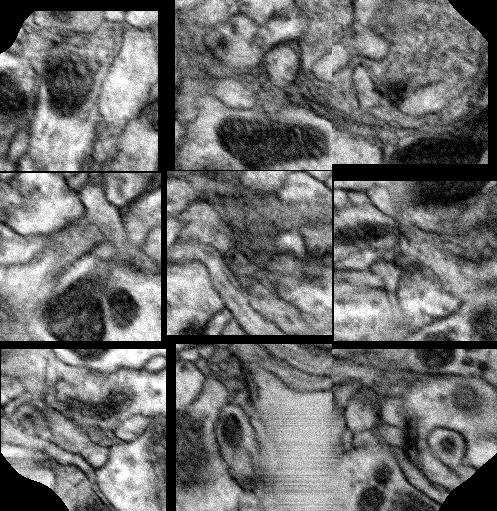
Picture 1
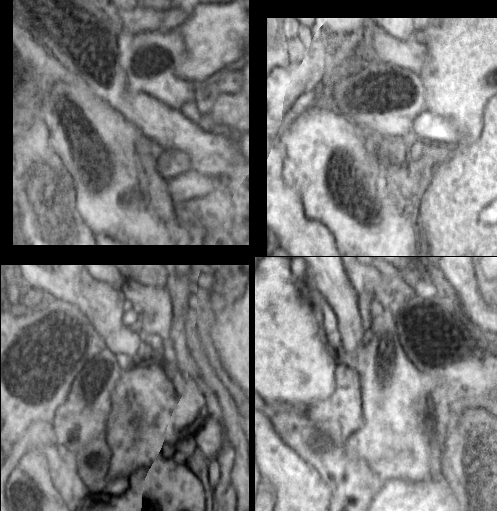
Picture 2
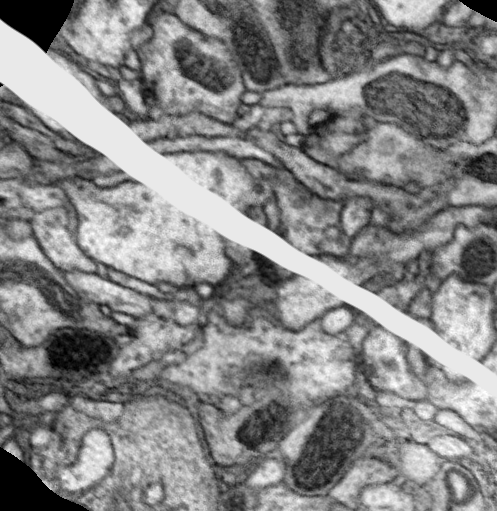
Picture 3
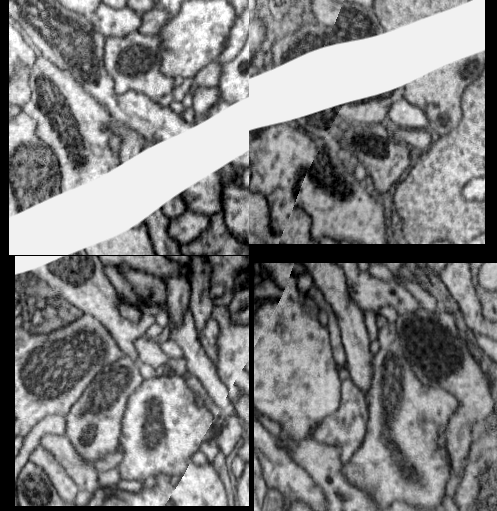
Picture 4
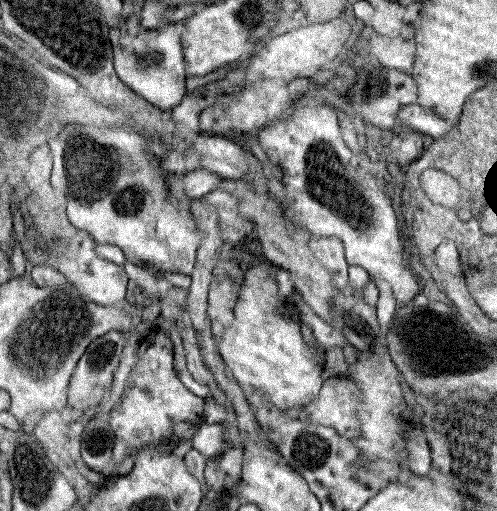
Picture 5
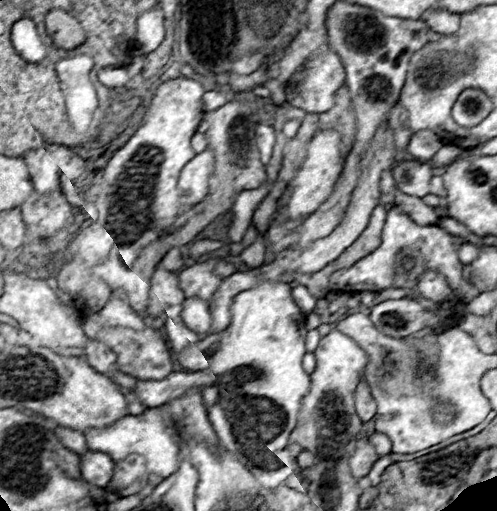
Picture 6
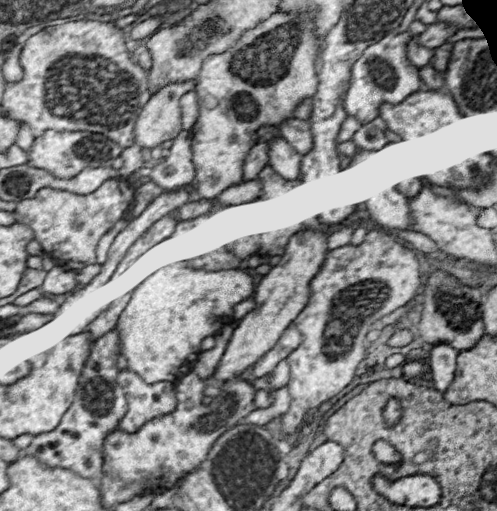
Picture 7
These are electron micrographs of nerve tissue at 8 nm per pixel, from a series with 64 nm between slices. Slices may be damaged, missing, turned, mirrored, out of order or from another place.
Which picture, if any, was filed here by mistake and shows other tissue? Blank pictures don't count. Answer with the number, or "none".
none

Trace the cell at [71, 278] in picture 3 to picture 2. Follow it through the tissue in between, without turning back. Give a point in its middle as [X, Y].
[313, 246]

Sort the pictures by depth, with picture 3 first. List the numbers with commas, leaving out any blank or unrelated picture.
3, 4, 2, 7, 5, 1, 6

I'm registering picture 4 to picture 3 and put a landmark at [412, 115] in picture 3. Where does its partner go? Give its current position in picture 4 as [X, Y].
[47, 185]

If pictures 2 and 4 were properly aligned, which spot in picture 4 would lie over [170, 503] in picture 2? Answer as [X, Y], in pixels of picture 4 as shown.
[193, 501]

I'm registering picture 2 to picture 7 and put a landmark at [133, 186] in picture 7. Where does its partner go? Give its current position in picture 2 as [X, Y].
[149, 354]

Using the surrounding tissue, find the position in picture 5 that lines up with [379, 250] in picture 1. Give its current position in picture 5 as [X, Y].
[346, 340]

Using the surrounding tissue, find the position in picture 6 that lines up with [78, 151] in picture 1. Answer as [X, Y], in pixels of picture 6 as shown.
[100, 389]

